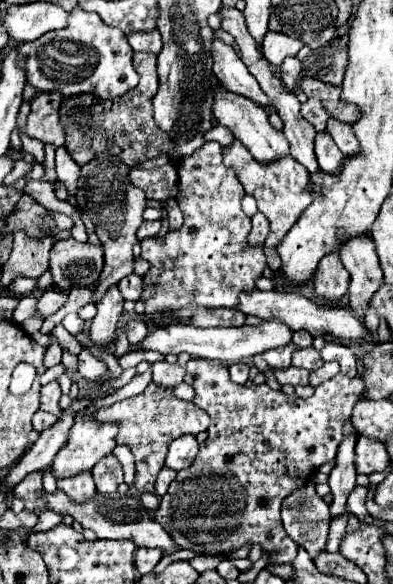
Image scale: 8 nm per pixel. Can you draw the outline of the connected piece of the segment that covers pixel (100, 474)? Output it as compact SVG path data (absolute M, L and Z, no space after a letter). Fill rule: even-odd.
M107 455L105 459L101 459L93 471L91 471L97 491L103 495L111 495L117 491L117 485L123 483L123 471L119 461L115 459L115 455Z

